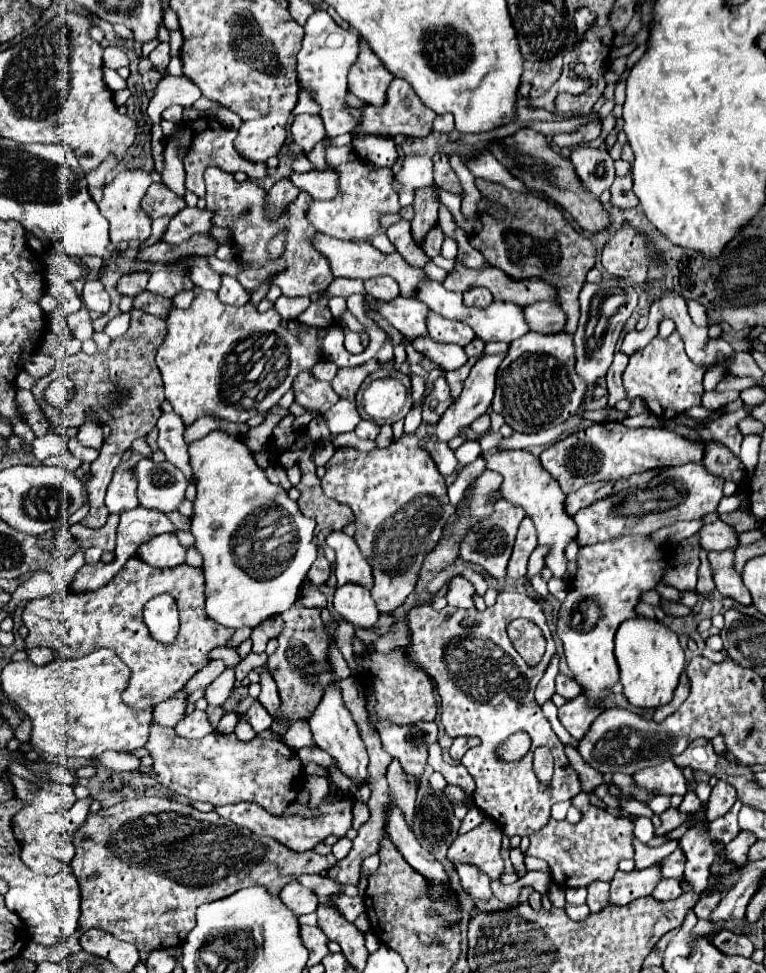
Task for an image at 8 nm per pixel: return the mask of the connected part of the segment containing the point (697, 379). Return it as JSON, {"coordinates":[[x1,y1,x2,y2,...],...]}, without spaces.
{"coordinates":[[675,331,669,339,659,339,655,337,645,349,637,351,631,355,631,361,623,373,623,385,627,399,643,399,653,415,661,419,673,419,677,415,683,415,691,407,701,407,701,397,703,397,703,375,705,375,703,365,695,365,685,349,683,341,679,339,679,333]]}

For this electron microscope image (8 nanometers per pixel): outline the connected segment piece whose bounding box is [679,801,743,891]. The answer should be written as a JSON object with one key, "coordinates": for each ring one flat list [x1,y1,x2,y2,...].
{"coordinates":[[737,801,731,811,715,821,709,821,705,831,689,829,681,841,679,847,685,853,685,877,693,885,693,891,703,891,707,887,709,869,717,857,717,847,727,845,731,839,737,837,739,827,733,827,737,823,737,813,741,809,741,801]]}

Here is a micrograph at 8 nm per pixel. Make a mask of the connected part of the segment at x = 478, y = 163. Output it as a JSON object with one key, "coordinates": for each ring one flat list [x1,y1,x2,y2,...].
{"coordinates":[[483,153,483,155,479,155,477,159,471,159,469,163,467,163,467,167,469,167,469,171,475,175,475,177,483,177,483,179,487,179,487,181,495,181,495,183,501,183,501,185,507,185,509,189,513,189,513,191,527,191,525,189,525,185,519,181,519,179,515,179,491,153]]}

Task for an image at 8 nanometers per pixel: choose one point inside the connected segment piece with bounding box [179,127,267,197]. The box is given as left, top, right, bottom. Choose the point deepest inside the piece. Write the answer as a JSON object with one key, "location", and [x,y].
{"location":[215,147]}

